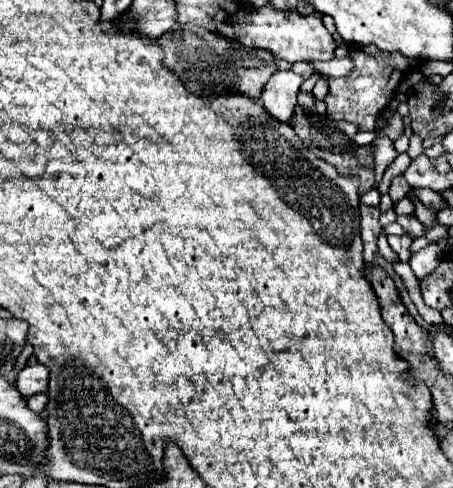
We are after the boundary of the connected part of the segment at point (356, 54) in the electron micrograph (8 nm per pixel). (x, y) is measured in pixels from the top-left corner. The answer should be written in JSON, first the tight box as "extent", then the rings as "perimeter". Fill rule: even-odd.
{"extent":[324,46,418,132],"perimeter":[[[350,46],[348,56],[354,62],[354,72],[346,78],[328,78],[328,94],[324,98],[328,114],[332,120],[346,120],[356,124],[360,132],[376,130],[376,118],[394,98],[406,72],[416,68],[418,62],[408,60],[402,54],[384,54],[382,50],[376,50],[376,46]]]}

